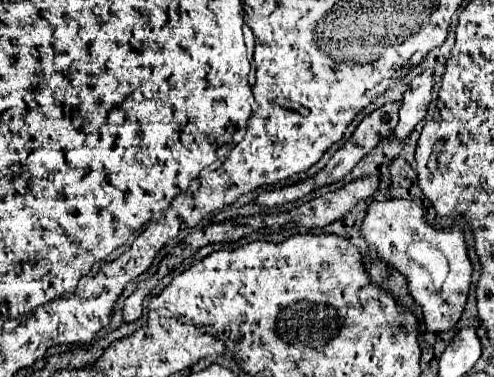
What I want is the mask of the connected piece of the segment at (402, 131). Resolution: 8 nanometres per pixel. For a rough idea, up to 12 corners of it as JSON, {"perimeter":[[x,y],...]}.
{"perimeter":[[432,73],[414,77],[402,97],[394,139],[404,141],[426,117]]}

